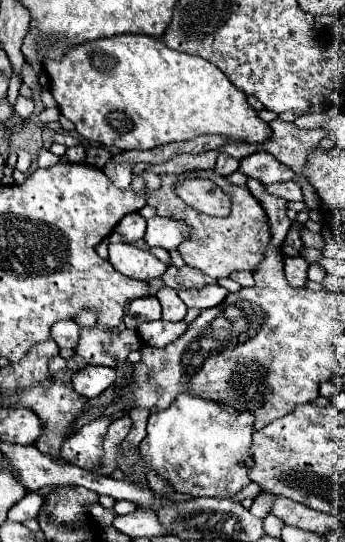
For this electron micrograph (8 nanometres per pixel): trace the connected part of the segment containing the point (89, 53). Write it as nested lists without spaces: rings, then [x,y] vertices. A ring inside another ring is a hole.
[[[128,33],[86,41],[84,45],[66,51],[62,59],[46,59],[44,71],[50,77],[50,93],[56,99],[60,113],[76,125],[80,137],[98,141],[106,147],[118,147],[122,151],[152,149],[212,133],[246,143],[262,143],[272,137],[270,125],[258,119],[256,111],[246,103],[246,95],[238,91],[216,65],[196,55],[172,51],[162,39],[150,35]]]

